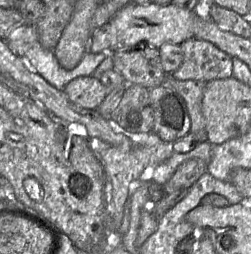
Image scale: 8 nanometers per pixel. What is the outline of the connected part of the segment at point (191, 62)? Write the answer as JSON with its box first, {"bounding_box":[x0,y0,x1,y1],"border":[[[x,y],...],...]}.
{"bounding_box":[171,37,234,82],"border":[[[192,37],[181,44],[184,60],[171,75],[179,80],[209,82],[233,75],[234,56],[224,52],[215,44]]]}

